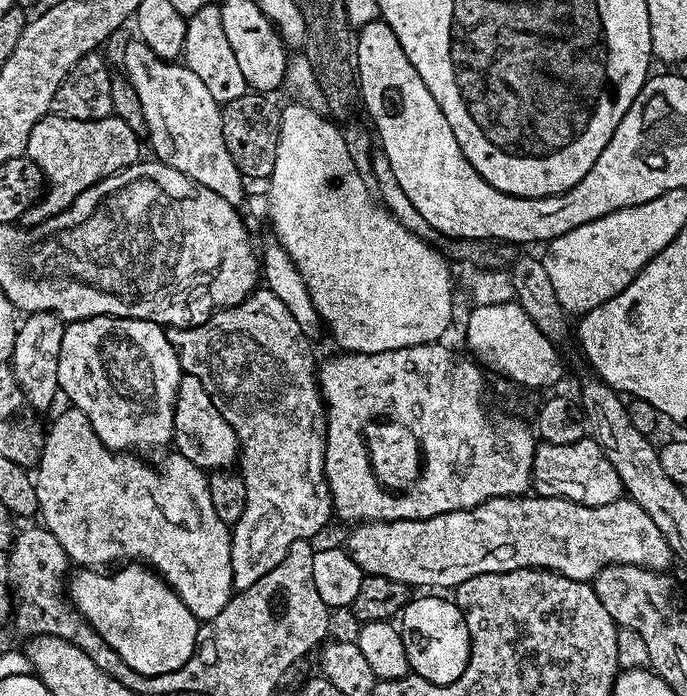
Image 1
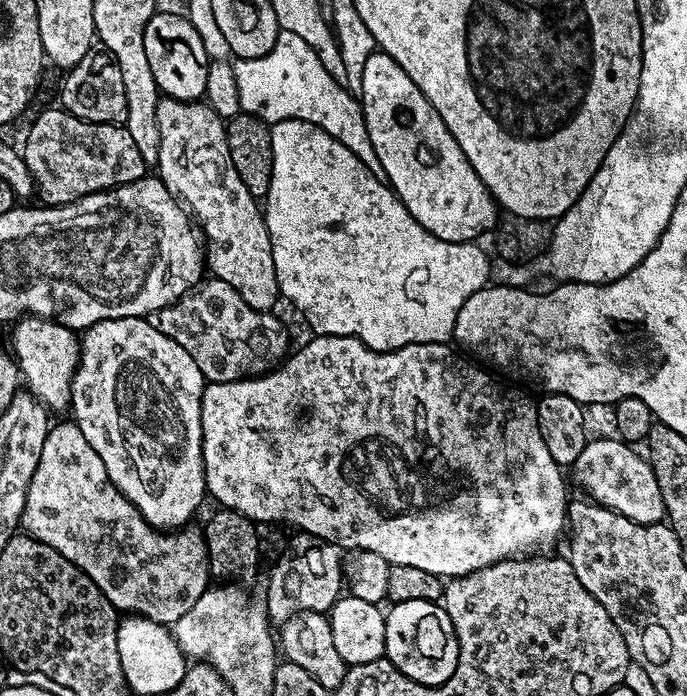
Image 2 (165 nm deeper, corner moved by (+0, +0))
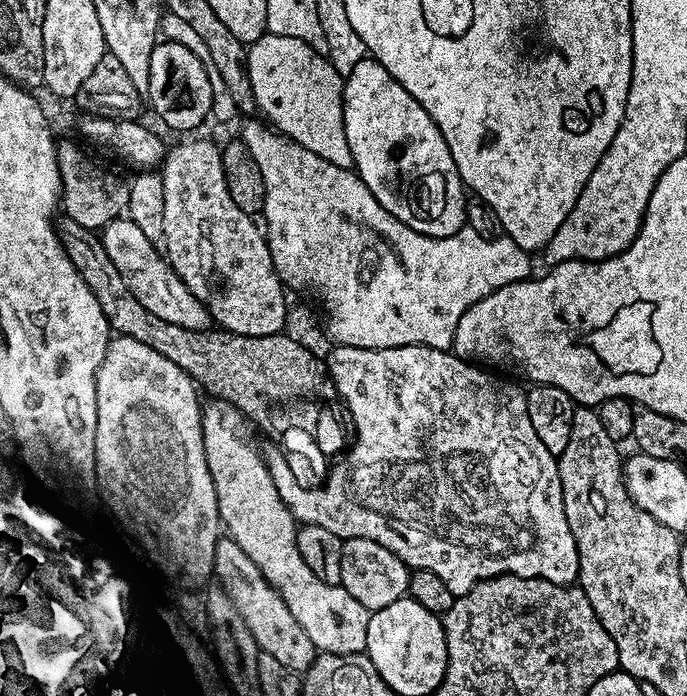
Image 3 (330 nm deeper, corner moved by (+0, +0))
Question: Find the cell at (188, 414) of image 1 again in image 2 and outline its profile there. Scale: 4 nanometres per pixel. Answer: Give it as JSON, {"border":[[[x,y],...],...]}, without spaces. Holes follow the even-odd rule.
{"border":[[[313,335],[311,339],[309,344],[302,345],[297,352],[295,349],[271,372],[243,380],[205,383],[202,394],[204,487],[207,495],[217,500],[215,503],[219,507],[237,511],[261,525],[281,520],[284,524],[293,524],[293,529],[337,544],[342,550],[371,550],[373,554],[386,558],[388,564],[415,566],[418,570],[426,570],[426,574],[441,578],[465,576],[503,560],[531,557],[535,548],[554,543],[560,531],[565,531],[570,493],[564,489],[561,465],[550,458],[550,450],[546,450],[546,442],[542,442],[534,400],[520,392],[508,393],[498,381],[492,380],[490,373],[483,372],[488,370],[475,363],[467,364],[463,360],[465,357],[459,351],[451,352],[448,344],[411,344],[393,352],[376,352],[349,336]],[[360,496],[382,496],[382,516],[386,520],[378,518],[366,502],[362,502],[362,512],[352,518],[354,512],[350,506],[358,504],[358,500],[362,500]],[[392,496],[398,496],[396,532],[392,532]]]}

